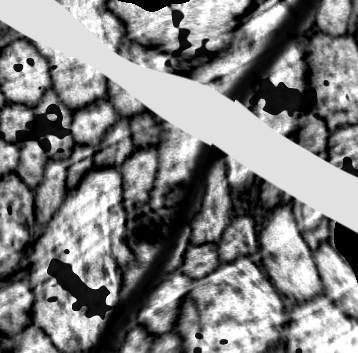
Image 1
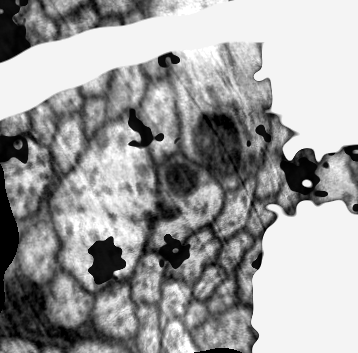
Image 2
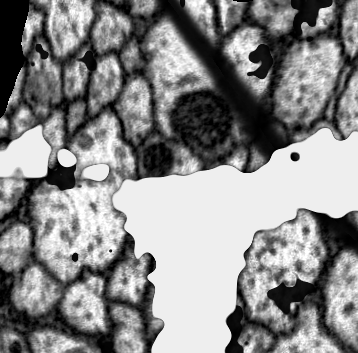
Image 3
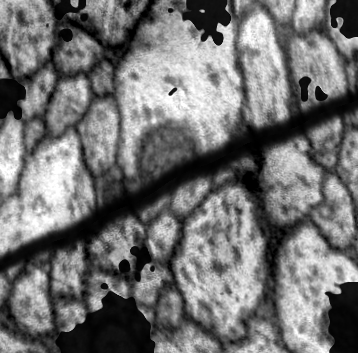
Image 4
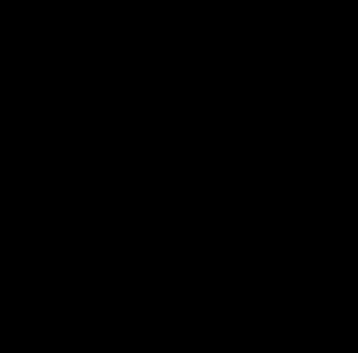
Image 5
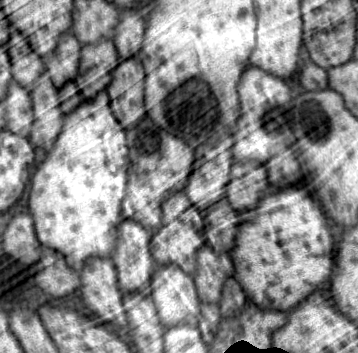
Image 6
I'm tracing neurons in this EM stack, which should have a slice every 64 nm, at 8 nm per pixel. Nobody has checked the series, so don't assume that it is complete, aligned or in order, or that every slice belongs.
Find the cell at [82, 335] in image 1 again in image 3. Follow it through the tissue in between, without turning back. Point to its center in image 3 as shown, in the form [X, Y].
[82, 211]

